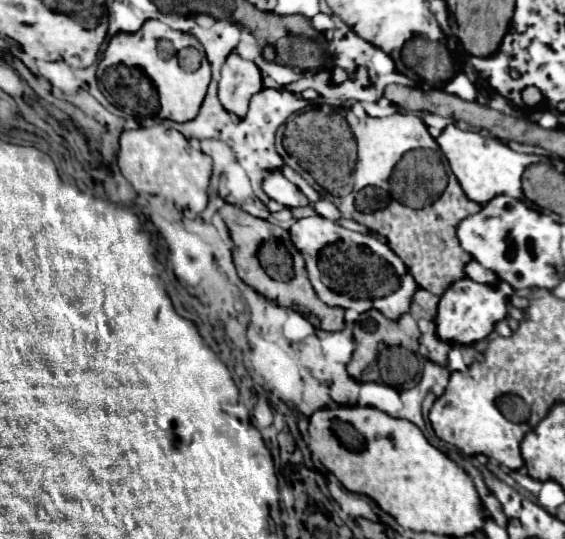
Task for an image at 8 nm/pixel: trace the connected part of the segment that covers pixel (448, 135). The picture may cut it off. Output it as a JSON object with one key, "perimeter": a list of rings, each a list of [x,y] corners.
{"perimeter":[[[452,123],[442,131],[442,135],[436,141],[444,157],[448,159],[452,173],[456,175],[464,193],[468,195],[468,199],[482,205],[486,205],[496,195],[508,195],[512,199],[524,201],[522,183],[520,183],[522,173],[528,165],[544,161],[544,157],[540,155],[516,153],[508,145],[498,141],[496,137],[482,137],[480,133],[474,133],[474,131],[462,131]]]}

